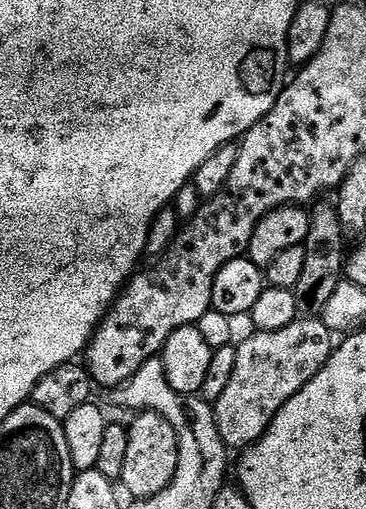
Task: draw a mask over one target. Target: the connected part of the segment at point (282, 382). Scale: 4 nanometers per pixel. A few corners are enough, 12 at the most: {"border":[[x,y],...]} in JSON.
{"border":[[319,317],[254,330],[215,400],[226,448],[248,449],[323,369]]}

